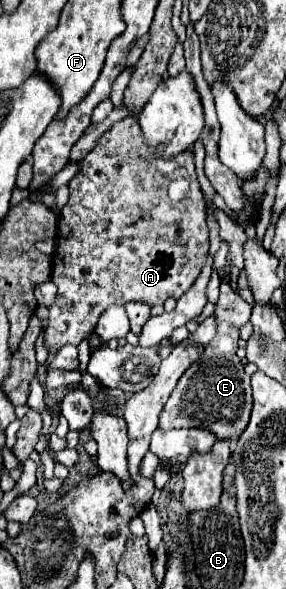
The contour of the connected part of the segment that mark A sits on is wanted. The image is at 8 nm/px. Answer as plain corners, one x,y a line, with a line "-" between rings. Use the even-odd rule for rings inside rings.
127,117
119,123
115,123
115,127
111,131
107,131
107,135
103,135
103,139
99,139
99,145
95,145
93,151
87,153
87,157
81,161
81,171
69,181
69,189
71,189
71,195
69,195
69,201
67,205
61,209
61,215
59,215
59,227
57,227
57,249
53,253
53,283
57,285
57,299
55,303
51,305
49,309
49,325
47,325
47,331
45,331
45,341
49,345
79,345
85,337
89,337
89,333
95,329
95,323
99,319
99,315
109,307
109,305
125,305
125,303
131,303
131,301
141,301
141,303
147,303
147,305
161,305
165,303
169,297
173,299
179,299
197,279
201,267
203,267
203,259
207,257
207,251
209,251
209,229
207,229
207,223
205,223
205,201
203,201
203,193
201,193
201,187
197,183
197,173
195,173
195,163
193,163
193,151
181,151
179,155
173,155
171,159
163,159
159,153
147,149
145,141
143,141
143,133
141,133
141,127
137,123
135,117
-
179,177
185,177
189,179
191,183
191,193
189,193
189,199
185,201
171,201
167,197
167,187
173,179
179,179

